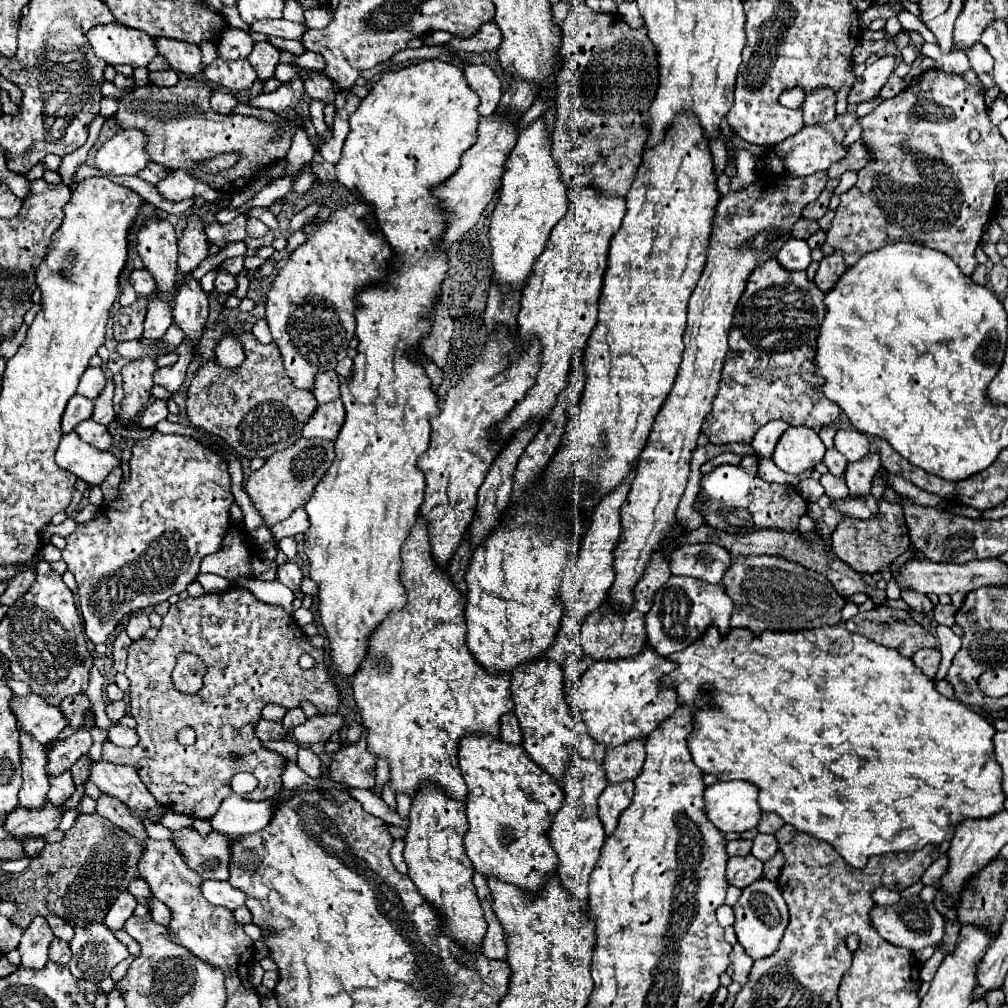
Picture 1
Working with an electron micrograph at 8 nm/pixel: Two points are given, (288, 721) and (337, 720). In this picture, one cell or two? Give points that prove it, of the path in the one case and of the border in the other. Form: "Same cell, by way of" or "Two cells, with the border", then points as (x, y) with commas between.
Two cells, with the border (289, 733), (291, 732), (291, 729), (294, 729), (295, 727), (297, 727), (297, 725), (302, 725), (308, 719)

